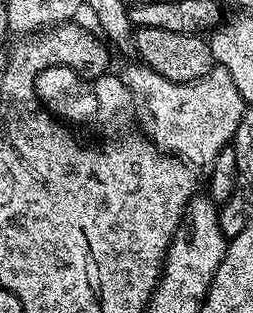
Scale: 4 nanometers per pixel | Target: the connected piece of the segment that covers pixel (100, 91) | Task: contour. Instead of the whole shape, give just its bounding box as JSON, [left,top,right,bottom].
[35,64,137,139]

